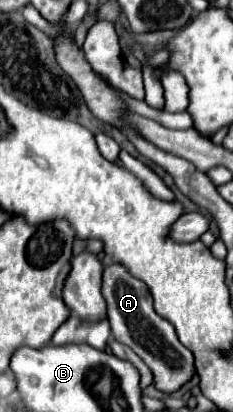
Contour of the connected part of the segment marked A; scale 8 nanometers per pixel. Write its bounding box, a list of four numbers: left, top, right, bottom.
[101,263,195,395]

